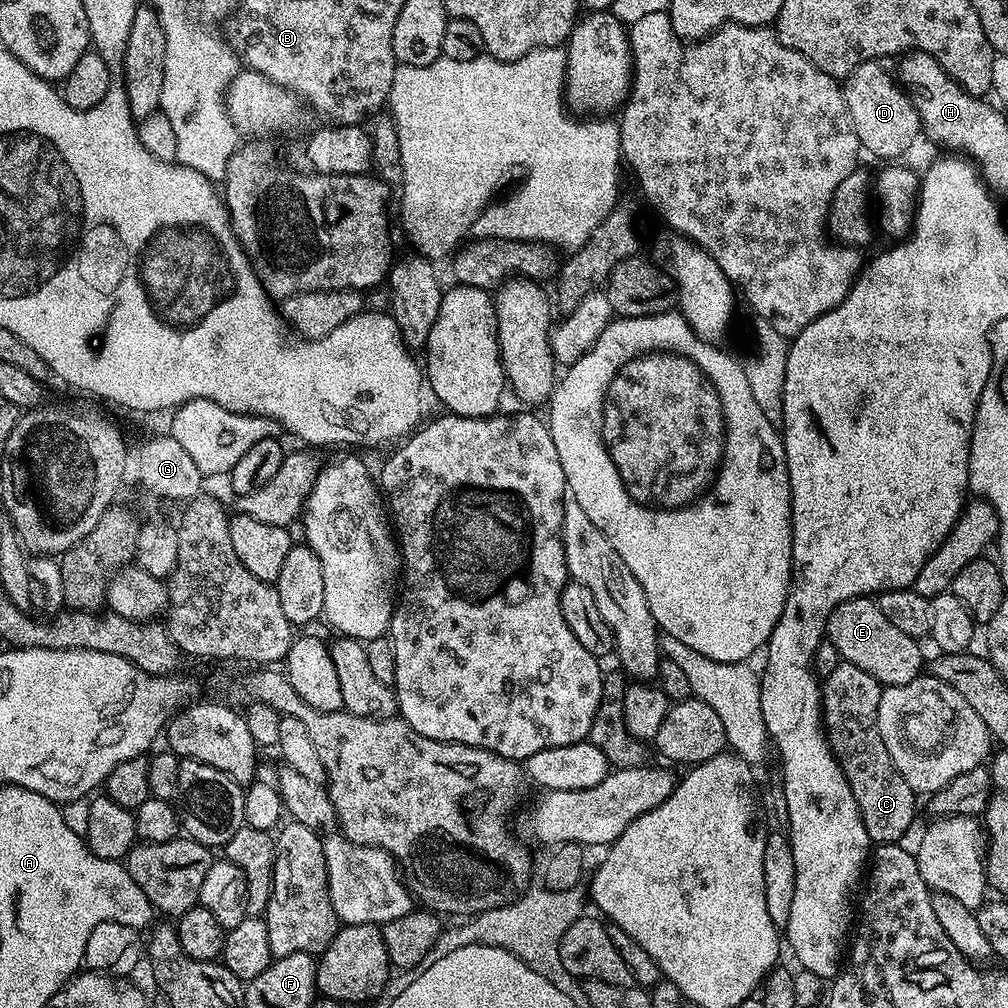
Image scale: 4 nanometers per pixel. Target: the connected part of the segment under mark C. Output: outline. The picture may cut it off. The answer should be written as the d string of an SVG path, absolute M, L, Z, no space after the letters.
M843 662L837 663L837 668L829 674L828 677L823 677L822 680L822 703L824 706L824 731L828 733L828 745L832 747L832 753L836 755L837 762L842 766L842 770L846 774L846 778L850 782L850 790L854 794L854 798L858 802L858 810L862 814L862 822L866 826L866 834L869 841L873 845L878 844L895 844L903 841L904 835L908 832L908 827L912 824L912 819L916 816L916 800L918 800L917 793L913 792L911 786L906 782L906 778L902 778L902 774L894 766L894 762L890 758L890 750L886 750L886 742L882 742L882 734L878 730L878 702L880 701L880 694L882 685L876 681L870 674L866 674L866 670L858 670L858 666L853 664L845 664Z

